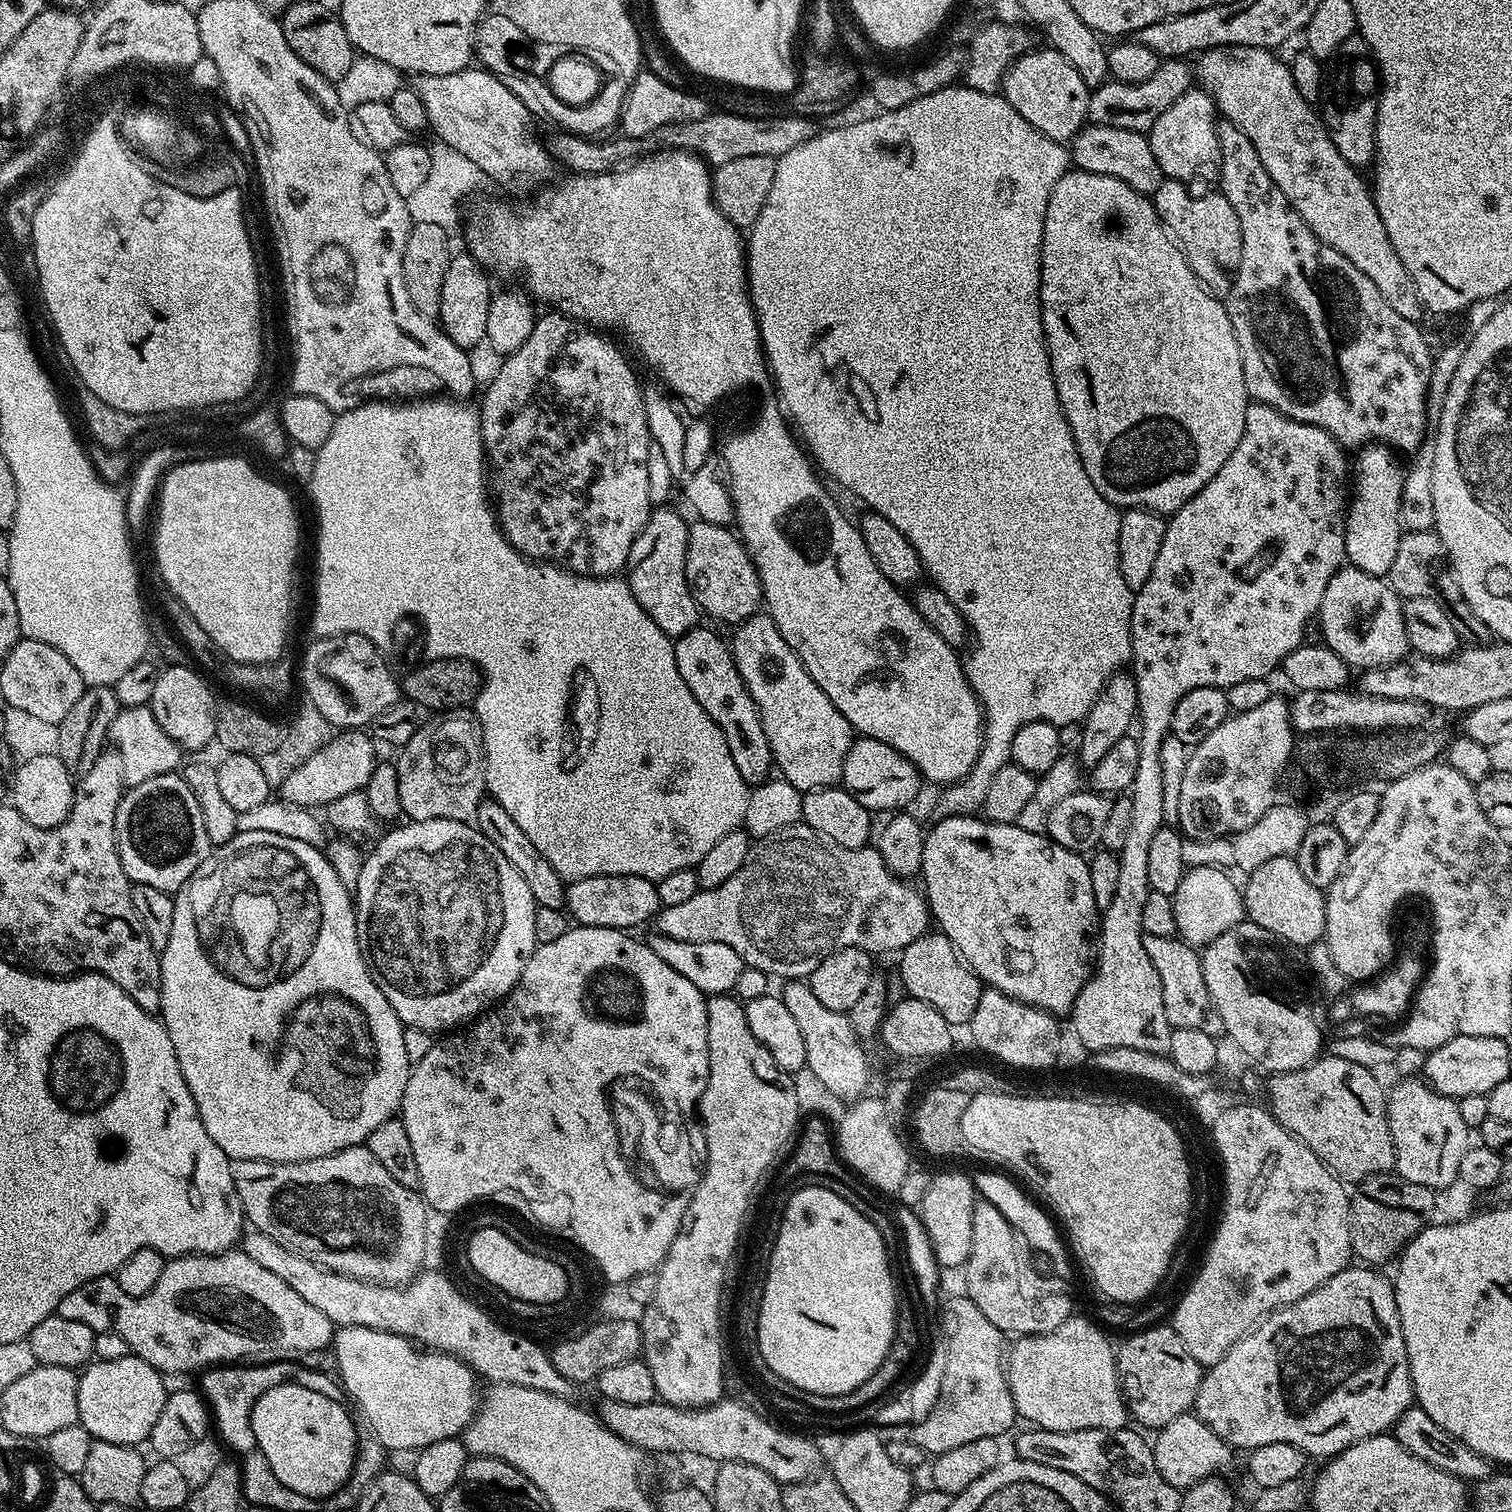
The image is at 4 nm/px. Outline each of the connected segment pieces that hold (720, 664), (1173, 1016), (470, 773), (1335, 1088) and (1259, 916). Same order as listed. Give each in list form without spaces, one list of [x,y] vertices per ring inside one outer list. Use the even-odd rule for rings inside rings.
[[[694,627],[686,634],[675,637],[672,658],[678,666],[678,674],[682,674],[686,686],[690,686],[690,694],[698,698],[698,706],[702,706],[702,710],[706,710],[706,714],[710,714],[710,718],[714,718],[714,722],[722,730],[726,738],[726,746],[730,746],[730,754],[734,758],[734,766],[738,766],[738,774],[742,774],[742,778],[750,786],[757,786],[769,779],[768,771],[773,771],[774,768],[770,742],[766,742],[766,730],[762,730],[762,718],[758,714],[754,698],[750,690],[746,690],[746,682],[742,682],[742,674],[738,674],[738,666],[734,666],[729,641],[725,637],[723,640],[718,633],[704,627]]]
[[[1145,932],[1142,946],[1162,978],[1162,1006],[1166,1006],[1166,1018],[1170,1026],[1186,1030],[1202,1030],[1211,1036],[1220,1037],[1225,1033],[1222,1018],[1212,1007],[1212,999],[1206,990],[1206,978],[1202,974],[1201,953],[1193,945],[1184,943],[1176,936],[1159,936]]]
[[[471,707],[449,708],[447,712],[433,715],[400,749],[400,757],[394,760],[398,770],[398,798],[400,811],[409,821],[447,820],[471,821],[475,817],[480,801],[485,799],[484,787],[484,739],[480,720]]]
[[[1331,1054],[1321,1055],[1312,1061],[1311,1064],[1304,1068],[1299,1068],[1293,1072],[1278,1072],[1271,1077],[1272,1080],[1268,1084],[1268,1101],[1266,1107],[1271,1112],[1273,1118],[1282,1125],[1287,1132],[1291,1132],[1296,1139],[1302,1141],[1310,1150],[1314,1150],[1314,1154],[1318,1154],[1318,1158],[1328,1168],[1332,1169],[1341,1180],[1345,1182],[1359,1182],[1367,1179],[1368,1176],[1378,1176],[1387,1173],[1396,1162],[1396,1147],[1392,1144],[1392,1135],[1390,1134],[1390,1126],[1388,1125],[1388,1101],[1386,1099],[1386,1088],[1376,1081],[1377,1073],[1366,1066],[1358,1066],[1354,1062],[1346,1062],[1346,1058],[1338,1058]]]
[[[1292,856],[1270,858],[1270,862],[1262,862],[1258,870],[1247,873],[1248,885],[1243,885],[1244,910],[1251,923],[1262,926],[1262,930],[1270,930],[1270,934],[1280,937],[1285,945],[1304,944],[1311,946],[1325,939],[1328,926],[1328,902],[1325,893],[1306,874],[1302,874],[1299,863]]]

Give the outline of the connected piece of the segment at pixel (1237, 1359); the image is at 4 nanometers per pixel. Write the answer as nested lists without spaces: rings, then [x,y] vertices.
[[[1346,1267],[1338,1274],[1334,1274],[1334,1278],[1330,1278],[1325,1284],[1318,1286],[1318,1290],[1306,1294],[1306,1298],[1288,1304],[1285,1308],[1277,1308],[1271,1316],[1264,1317],[1251,1332],[1247,1332],[1242,1339],[1234,1342],[1234,1346],[1230,1346],[1230,1350],[1226,1350],[1223,1358],[1205,1371],[1202,1382],[1198,1386],[1194,1415],[1202,1422],[1206,1422],[1206,1426],[1210,1426],[1210,1430],[1214,1430],[1214,1434],[1218,1434],[1218,1438],[1222,1438],[1229,1448],[1251,1450],[1258,1446],[1270,1446],[1270,1442],[1290,1442],[1301,1448],[1309,1457],[1331,1458],[1340,1455],[1350,1446],[1354,1446],[1366,1438],[1382,1436],[1389,1430],[1395,1429],[1398,1418],[1402,1418],[1404,1411],[1413,1407],[1414,1393],[1410,1378],[1410,1362],[1406,1354],[1406,1342],[1402,1338],[1402,1326],[1393,1281],[1389,1277],[1387,1280],[1380,1273],[1383,1271],[1377,1270],[1375,1267],[1359,1267]]]

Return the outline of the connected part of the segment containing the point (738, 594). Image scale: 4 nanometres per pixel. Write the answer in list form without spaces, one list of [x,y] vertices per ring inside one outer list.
[[[701,519],[689,523],[686,578],[696,605],[705,617],[713,616],[724,624],[739,626],[742,621],[749,620],[761,611],[764,591],[758,570],[744,549],[743,540],[731,527]]]

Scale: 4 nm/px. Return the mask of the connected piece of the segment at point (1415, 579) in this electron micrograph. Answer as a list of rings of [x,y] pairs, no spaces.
[[[1405,531],[1400,537],[1394,566],[1390,566],[1386,579],[1401,598],[1431,598],[1433,602],[1438,602],[1438,606],[1442,606],[1446,618],[1450,618],[1450,623],[1453,624],[1454,630],[1458,630],[1465,645],[1493,643],[1492,631],[1482,623],[1478,614],[1474,614],[1474,610],[1470,610],[1466,598],[1462,598],[1462,590],[1450,571],[1448,552],[1435,531]]]

